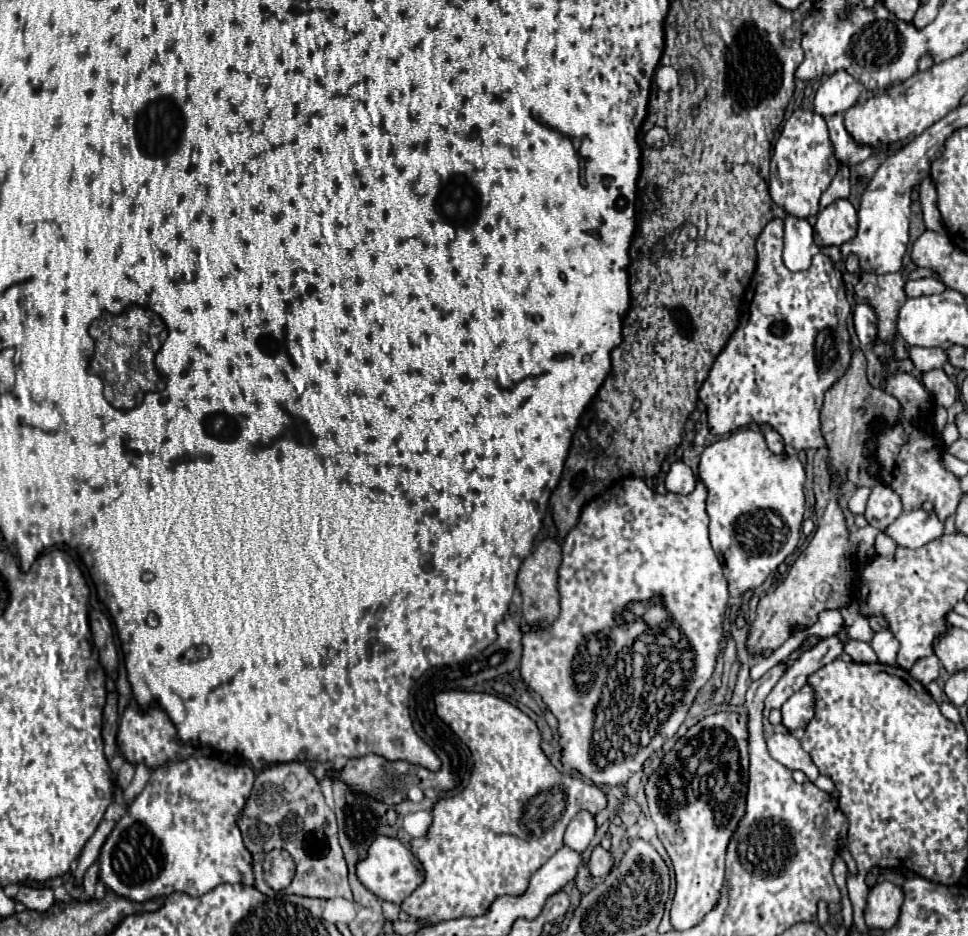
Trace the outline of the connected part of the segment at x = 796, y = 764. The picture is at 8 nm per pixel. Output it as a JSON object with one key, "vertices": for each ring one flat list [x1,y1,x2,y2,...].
{"vertices":[[774,733,768,739,768,751,772,759,786,765,788,769,804,771,810,781,818,779,818,767,814,765,810,755,800,747,800,741,792,733]]}

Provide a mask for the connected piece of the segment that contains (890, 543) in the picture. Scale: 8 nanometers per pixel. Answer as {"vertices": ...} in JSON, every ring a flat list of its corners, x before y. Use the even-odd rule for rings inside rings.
{"vertices":[[882,529,882,531,878,533,878,537,876,537,876,549,878,549,880,555,884,555,884,557,888,557,888,559,890,559,890,555,894,553,894,539,892,539,890,535,886,535,886,529]]}

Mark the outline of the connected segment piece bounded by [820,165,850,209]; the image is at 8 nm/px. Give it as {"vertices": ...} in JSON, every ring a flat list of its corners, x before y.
{"vertices":[[842,165,836,173,836,177,832,179,830,187,822,193,822,199,820,199,820,207,824,209,826,205,834,203,836,199,844,199,850,195,850,169,848,165]]}

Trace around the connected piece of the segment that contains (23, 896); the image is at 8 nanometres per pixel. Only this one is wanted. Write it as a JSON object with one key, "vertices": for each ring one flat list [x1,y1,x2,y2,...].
{"vertices":[[22,885,22,887,18,889,16,901,18,901,20,905,24,905,26,909,46,911,46,909,50,909,50,907,56,903,56,897,54,897,54,891,52,891,50,887,34,889,34,887,26,887,26,885]]}

